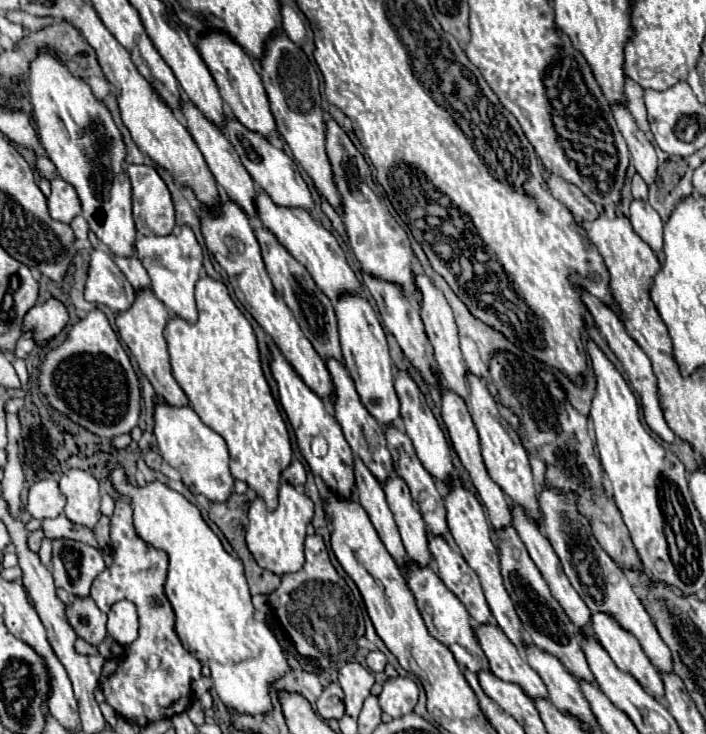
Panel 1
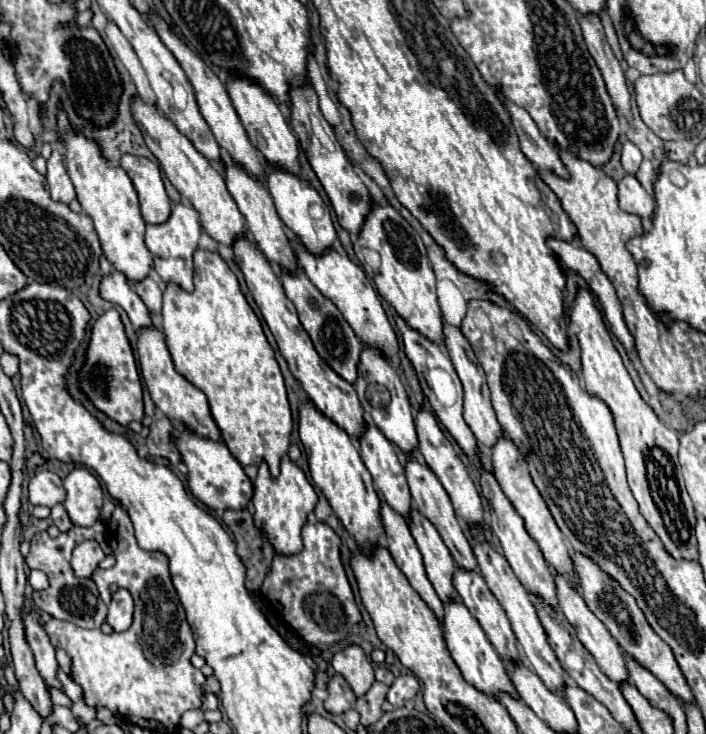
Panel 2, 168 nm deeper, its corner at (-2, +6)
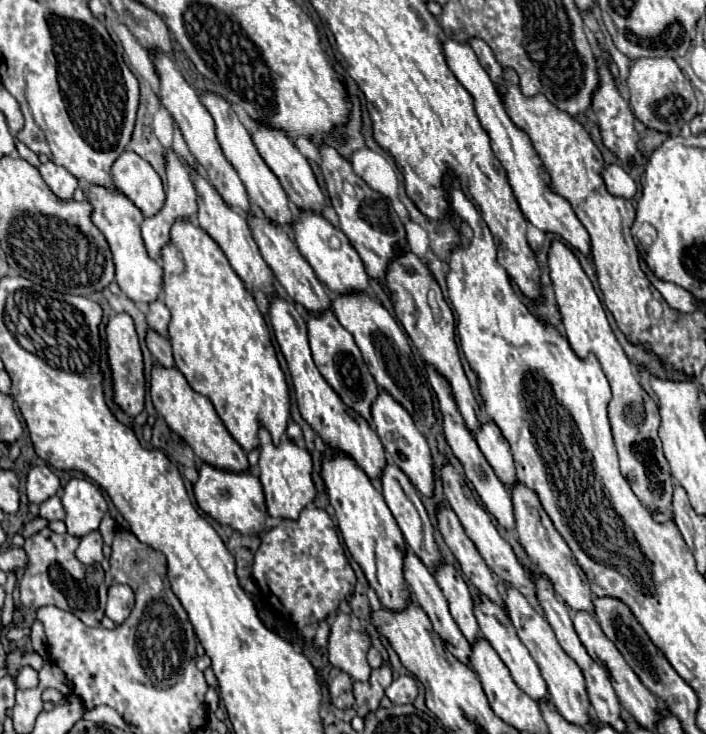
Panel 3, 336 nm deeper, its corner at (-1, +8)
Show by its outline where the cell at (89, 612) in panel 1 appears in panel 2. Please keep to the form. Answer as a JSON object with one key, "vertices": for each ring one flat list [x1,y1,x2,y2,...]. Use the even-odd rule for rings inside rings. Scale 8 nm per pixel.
{"vertices":[[98,520,94,526,90,528,80,528,74,526,70,532,60,534,58,538,50,538,46,532,38,532,32,542,30,542,30,552,26,556,26,564,30,570,42,570,48,574,50,586,43,591,34,591,32,598,35,606,40,610,48,612,50,616,58,618,58,620,68,620,80,628,100,628,106,622,106,614,108,614,108,606,100,602,100,614,98,614,98,590,96,584,90,578,76,578,72,568,70,568,70,554,74,550,76,544,90,540,93,537,106,555,112,554,112,550,106,540,106,526]]}

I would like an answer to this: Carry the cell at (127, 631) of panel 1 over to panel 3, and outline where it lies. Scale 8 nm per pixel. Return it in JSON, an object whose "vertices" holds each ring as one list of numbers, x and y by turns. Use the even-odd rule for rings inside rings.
{"vertices":[[115,584,109,588,109,600,107,600,105,616,109,616,115,624,121,624,131,614,133,604,135,604,133,590,129,586]]}

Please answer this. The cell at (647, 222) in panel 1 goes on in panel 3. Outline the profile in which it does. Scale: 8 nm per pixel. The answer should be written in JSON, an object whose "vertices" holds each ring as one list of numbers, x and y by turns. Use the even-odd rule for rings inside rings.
{"vertices":[[609,164,601,170,601,176,605,180,607,190,613,196,623,196,623,198,633,198,633,194,637,192,637,186,633,182,633,178,619,166,619,164]]}

